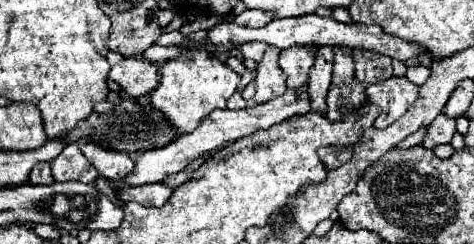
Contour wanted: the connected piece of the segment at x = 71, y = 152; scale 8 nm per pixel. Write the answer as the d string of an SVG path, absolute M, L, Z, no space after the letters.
M67 144L63 148L63 152L51 162L51 170L57 182L91 184L99 176L99 172L75 144Z

